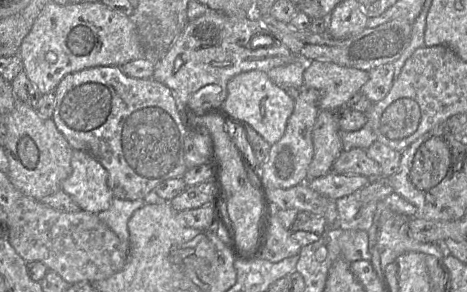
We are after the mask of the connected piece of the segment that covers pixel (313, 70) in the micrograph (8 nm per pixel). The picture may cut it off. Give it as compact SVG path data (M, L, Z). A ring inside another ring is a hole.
M327 61L307 62L303 75L304 86L319 92L320 110L338 111L368 81L369 73Z

